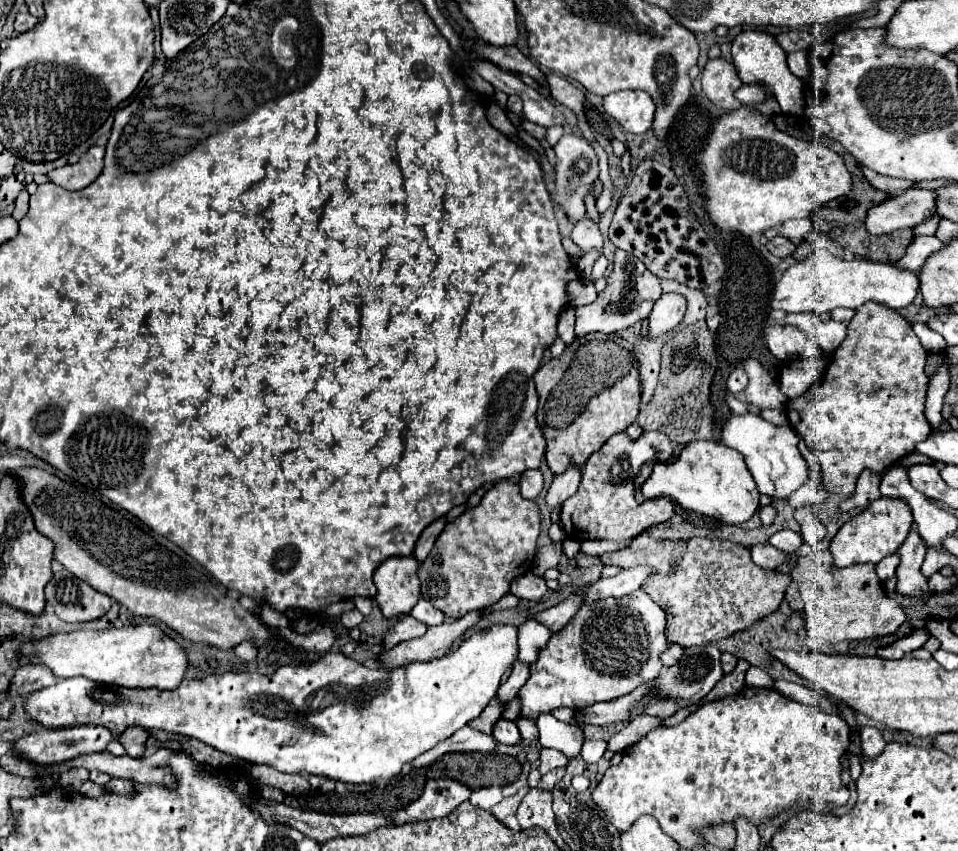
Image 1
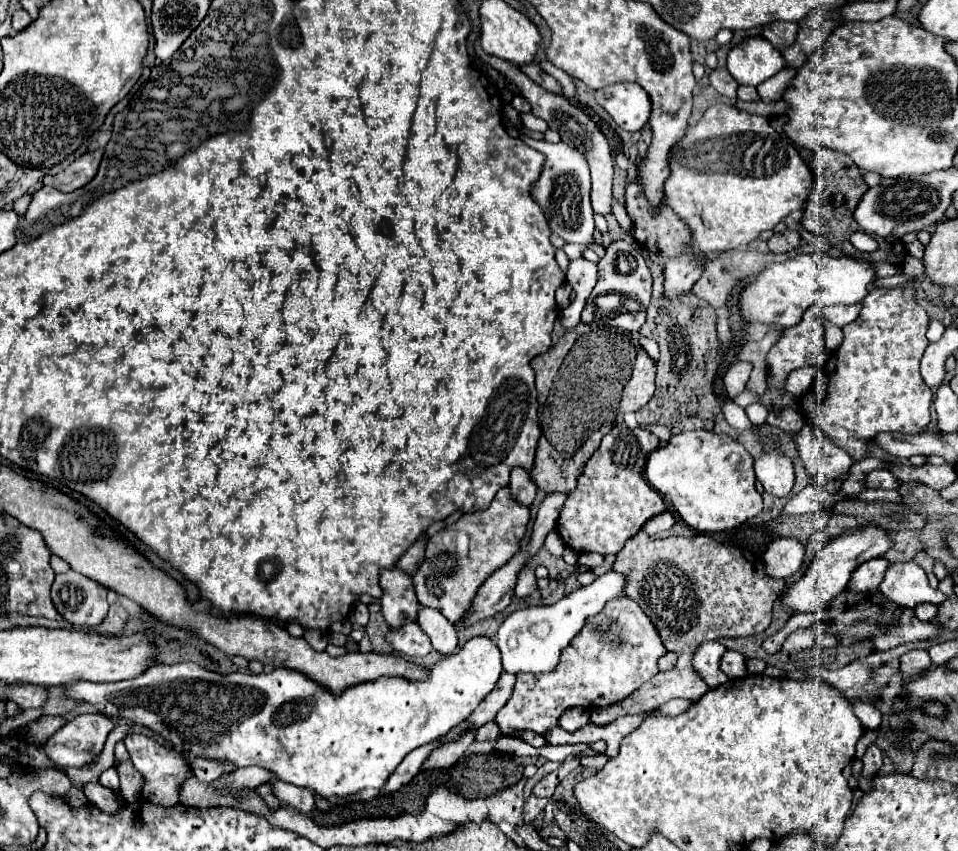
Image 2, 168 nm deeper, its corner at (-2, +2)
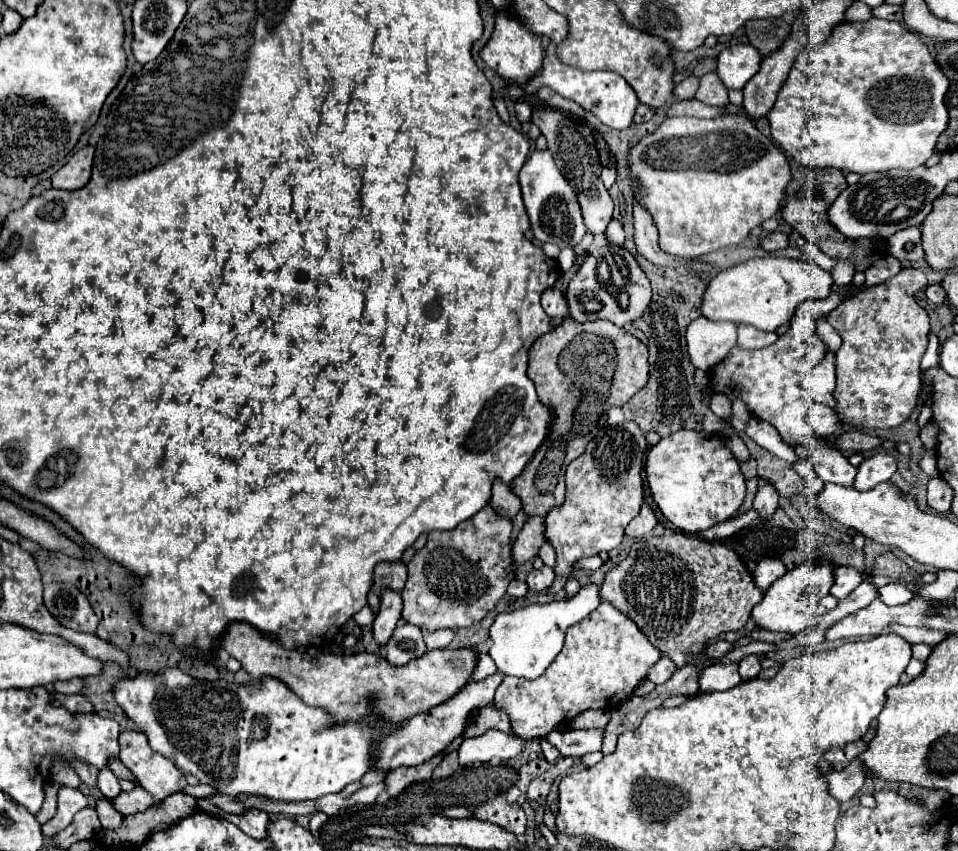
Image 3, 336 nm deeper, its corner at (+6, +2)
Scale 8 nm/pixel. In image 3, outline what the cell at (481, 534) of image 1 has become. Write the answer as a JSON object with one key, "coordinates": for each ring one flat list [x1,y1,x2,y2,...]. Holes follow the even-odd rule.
{"coordinates":[[485,505,469,521,459,523,451,531,433,531,427,535,427,545,415,553,413,561,407,565,409,577,401,591,403,597,403,619,427,631,437,629,459,629,481,621,505,595,507,585,515,577,515,563,511,557,511,521,499,517,491,505]]}

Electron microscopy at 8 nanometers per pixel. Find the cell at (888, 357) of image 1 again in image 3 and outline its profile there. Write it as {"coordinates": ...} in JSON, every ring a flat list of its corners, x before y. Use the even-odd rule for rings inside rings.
{"coordinates":[[915,267,899,271,893,279,885,283,867,287,857,295,843,301,837,309,833,309,827,321,835,327,841,335,843,345,837,349,837,413,839,421,847,425,855,425,859,429,889,429,901,425,919,401,921,391,921,357,927,349,927,335,929,335,929,315,927,311,915,301,915,293,927,287,927,277,923,271]]}

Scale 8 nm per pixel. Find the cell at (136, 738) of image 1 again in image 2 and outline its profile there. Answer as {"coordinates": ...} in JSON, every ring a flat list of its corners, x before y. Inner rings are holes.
{"coordinates":[[141,733,127,735,125,745,127,745,127,751,131,755,131,761,133,761,135,769,145,777,145,785,143,785,143,791,141,791,143,799,149,799,149,801,153,801,157,805,163,805,163,807,171,807,171,805,179,803,179,787,189,775,189,769,185,767,183,757,177,751,165,749,163,745,159,745,157,741,149,739]]}

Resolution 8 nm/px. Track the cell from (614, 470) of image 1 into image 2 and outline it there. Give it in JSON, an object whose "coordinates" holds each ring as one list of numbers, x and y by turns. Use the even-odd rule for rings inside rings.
{"coordinates":[[625,423,615,425,601,441,601,447,593,453,593,457,589,459,589,463,585,465,583,475,579,475,577,479,577,487,573,493,569,493,561,517,557,521,557,533,561,535,561,539,565,541,565,545,573,547,579,553,601,553,601,555,609,555,609,553,619,553,625,545,627,539,631,539,633,535,639,533,639,529,655,515,663,513,665,501,661,499,661,495,657,493,645,480,643,469,645,466,645,458,639,455,647,455,649,451,657,449,661,445,659,437,653,435,651,431,645,431,641,427,629,429]]}

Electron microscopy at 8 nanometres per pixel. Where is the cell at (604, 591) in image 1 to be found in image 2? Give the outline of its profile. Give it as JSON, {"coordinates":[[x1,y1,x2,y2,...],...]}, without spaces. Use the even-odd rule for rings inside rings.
{"coordinates":[[609,571,597,577,591,585,579,587,571,595,563,597,555,605,533,606,511,613,497,633,497,647,503,655,503,669,507,673,545,673,559,663,559,653,581,631,587,617,597,615,607,601,619,597,625,589,625,575]]}

